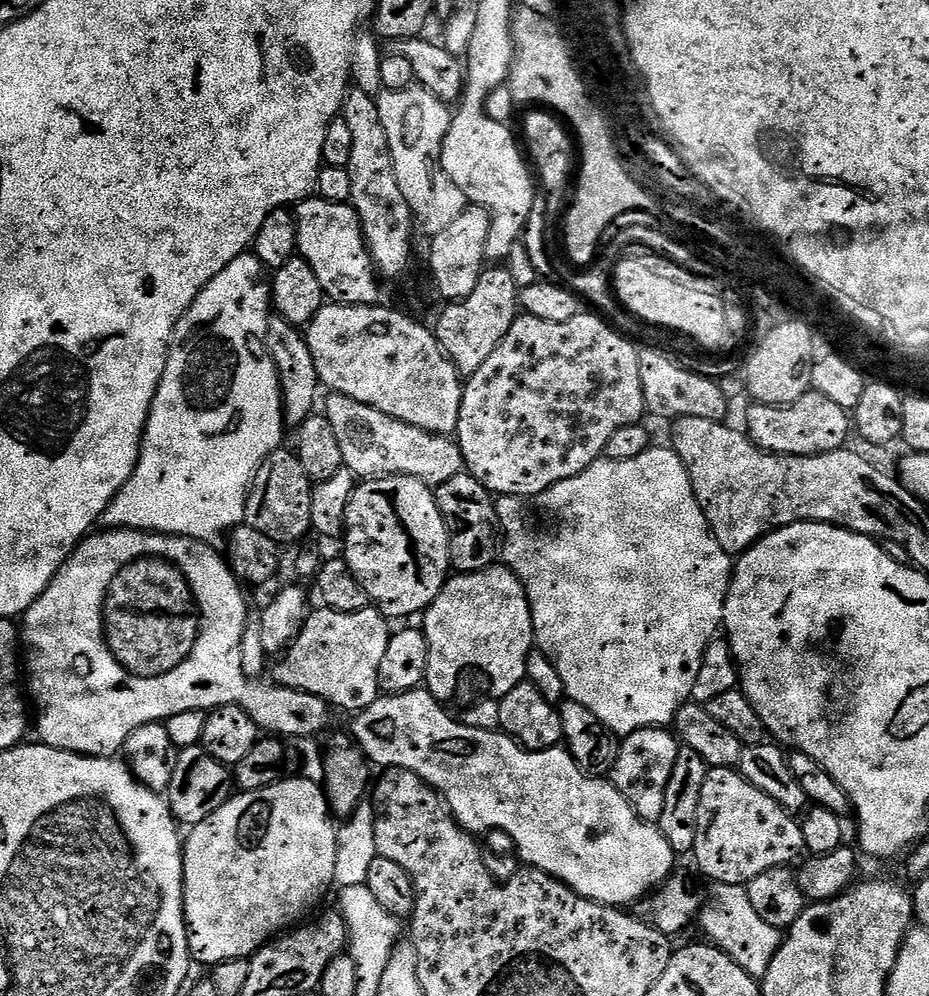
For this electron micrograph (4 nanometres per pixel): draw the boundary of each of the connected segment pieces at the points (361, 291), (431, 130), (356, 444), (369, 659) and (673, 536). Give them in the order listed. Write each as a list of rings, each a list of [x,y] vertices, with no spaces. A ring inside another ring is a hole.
[[[309,198],[295,205],[294,215],[299,259],[314,270],[325,297],[333,304],[379,305],[381,281],[364,244],[360,219],[351,203],[335,204],[329,200]]]
[[[413,86],[406,90],[381,91],[376,96],[378,114],[382,114],[382,126],[386,126],[386,138],[390,138],[390,154],[394,158],[394,174],[406,202],[410,206],[415,223],[428,231],[429,237],[436,236],[466,206],[464,191],[444,172],[440,155],[446,134],[452,128],[453,113],[449,105],[443,104],[425,88]]]
[[[332,394],[327,398],[328,405],[325,408],[323,405],[323,415],[327,416],[330,426],[334,426],[344,467],[357,478],[413,476],[423,484],[438,486],[465,471],[462,450],[451,435],[423,432],[398,418],[390,418],[390,414],[382,414],[382,410],[374,410],[374,406],[354,402],[354,398],[349,396]]]
[[[372,606],[357,612],[317,608],[283,653],[284,661],[276,668],[275,683],[281,688],[309,692],[311,696],[322,698],[333,709],[341,708],[347,714],[364,712],[382,695],[378,668],[386,655],[389,621],[383,612]]]
[[[649,446],[645,452],[638,454],[638,458],[630,458],[627,462],[614,462],[607,458],[601,458],[595,460],[590,466],[586,466],[586,470],[582,470],[582,474],[574,474],[574,478],[566,478],[566,482],[558,482],[554,486],[550,486],[550,490],[546,490],[542,495],[535,497],[534,504],[540,507],[540,528],[535,528],[532,524],[520,524],[513,530],[509,540],[507,537],[506,544],[507,547],[508,544],[512,547],[512,552],[516,555],[516,561],[511,561],[510,567],[522,582],[530,602],[532,621],[536,631],[535,647],[544,652],[546,658],[550,658],[550,662],[554,662],[554,670],[558,670],[558,675],[562,677],[565,697],[586,706],[586,710],[590,710],[594,714],[594,718],[598,718],[598,722],[605,724],[611,732],[615,732],[620,738],[629,736],[631,732],[637,732],[643,728],[659,728],[671,725],[675,721],[676,715],[679,714],[681,706],[692,700],[692,691],[698,682],[698,670],[702,670],[702,658],[706,654],[710,642],[717,639],[718,633],[721,631],[724,623],[724,603],[728,597],[728,587],[732,581],[732,569],[734,567],[733,557],[729,556],[726,550],[722,550],[722,546],[718,546],[718,538],[712,533],[712,527],[709,526],[706,514],[698,502],[696,491],[690,482],[690,474],[686,470],[682,458],[668,446],[664,446],[664,448]]]

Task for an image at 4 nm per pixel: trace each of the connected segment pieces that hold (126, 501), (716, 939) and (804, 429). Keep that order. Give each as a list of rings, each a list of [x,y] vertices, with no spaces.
[[[245,254],[234,258],[214,282],[210,282],[194,298],[190,310],[178,322],[178,326],[172,335],[172,345],[168,351],[166,370],[162,374],[162,382],[154,394],[154,402],[150,406],[150,414],[144,431],[144,441],[140,444],[140,457],[136,463],[134,474],[118,490],[118,494],[110,502],[102,517],[103,523],[108,528],[143,528],[154,532],[164,532],[167,536],[192,536],[196,540],[205,542],[216,542],[216,539],[227,537],[229,533],[245,523],[244,515],[248,505],[248,490],[252,487],[252,477],[256,474],[256,467],[260,465],[271,452],[285,443],[284,428],[284,398],[280,395],[280,379],[276,373],[276,367],[272,356],[268,353],[266,346],[266,330],[268,329],[268,318],[270,315],[270,284],[266,279],[264,264],[254,254]]]
[[[713,883],[711,887],[708,896],[706,892],[706,899],[698,913],[698,925],[700,924],[701,930],[709,936],[705,937],[715,947],[722,949],[730,959],[738,962],[738,966],[742,966],[742,970],[746,970],[746,974],[763,978],[780,949],[781,929],[770,926],[770,922],[766,922],[754,910],[745,885]]]
[[[810,390],[793,404],[749,403],[746,435],[761,452],[777,456],[817,456],[845,447],[854,432],[849,409]]]

